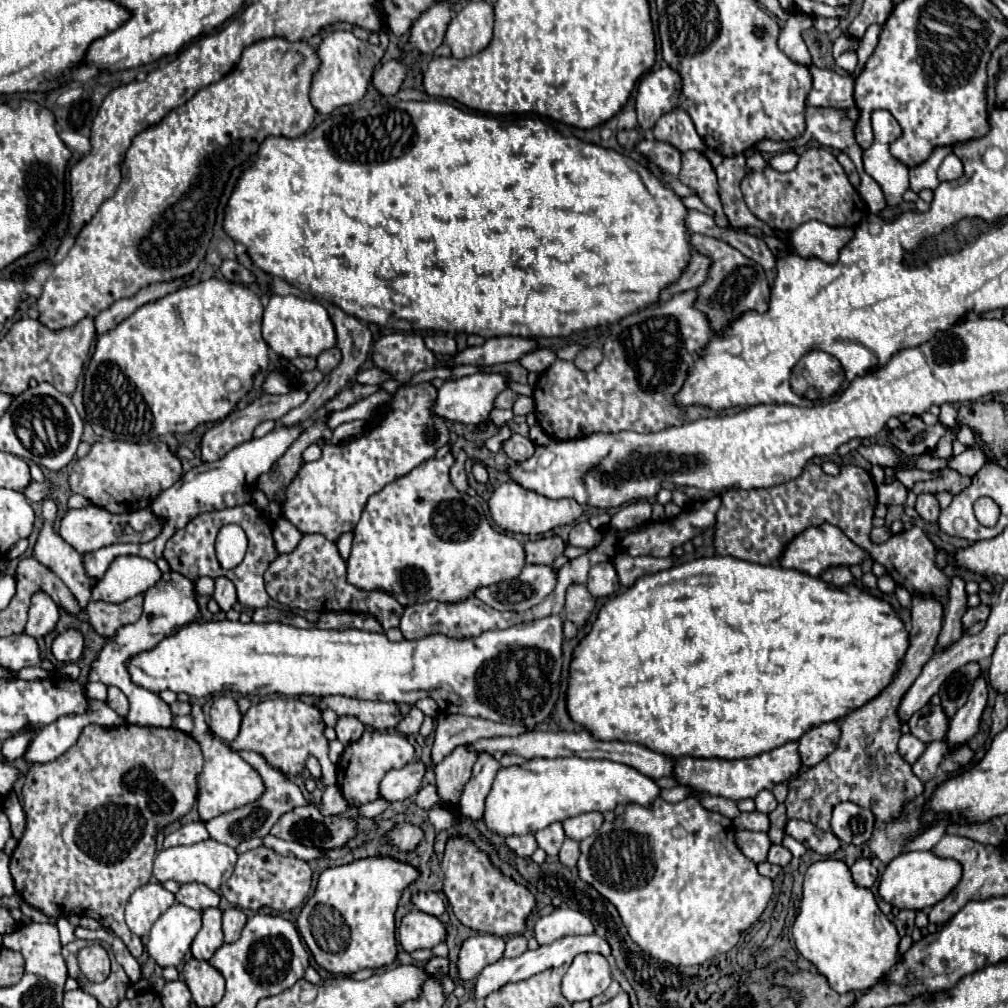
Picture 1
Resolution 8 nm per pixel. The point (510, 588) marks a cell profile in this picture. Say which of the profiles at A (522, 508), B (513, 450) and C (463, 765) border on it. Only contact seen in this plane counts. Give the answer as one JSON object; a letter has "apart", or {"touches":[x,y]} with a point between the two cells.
{"A":"apart","B":"apart","C":"apart"}

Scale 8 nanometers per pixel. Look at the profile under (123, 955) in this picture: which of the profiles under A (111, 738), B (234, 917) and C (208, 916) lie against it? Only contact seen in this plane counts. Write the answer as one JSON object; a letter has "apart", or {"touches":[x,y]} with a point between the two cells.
{"A":{"touches":[122,941]},"B":"apart","C":"apart"}

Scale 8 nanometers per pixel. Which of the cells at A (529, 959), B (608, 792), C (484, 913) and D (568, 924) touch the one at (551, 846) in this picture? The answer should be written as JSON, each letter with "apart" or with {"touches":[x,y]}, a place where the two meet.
{"A":"apart","B":{"touches":[547,826]},"C":"apart","D":"apart"}

